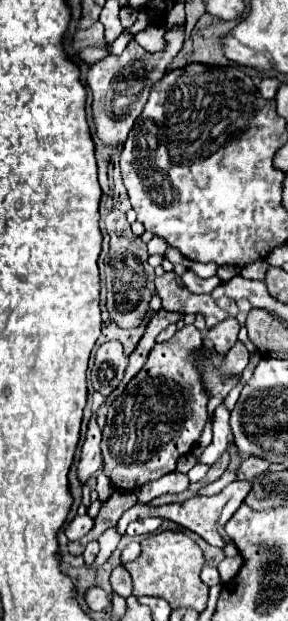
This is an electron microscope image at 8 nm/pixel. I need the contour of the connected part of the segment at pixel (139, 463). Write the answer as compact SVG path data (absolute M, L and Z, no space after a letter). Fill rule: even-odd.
M183 326L175 332L175 336L167 342L157 342L147 356L145 366L141 372L127 384L125 392L115 398L109 406L107 424L103 428L103 470L107 472L109 480L121 490L135 490L151 480L157 480L175 470L179 456L193 450L197 444L203 426L207 424L207 402L209 396L205 394L197 370L189 366L189 352L203 344L203 334L195 326Z

